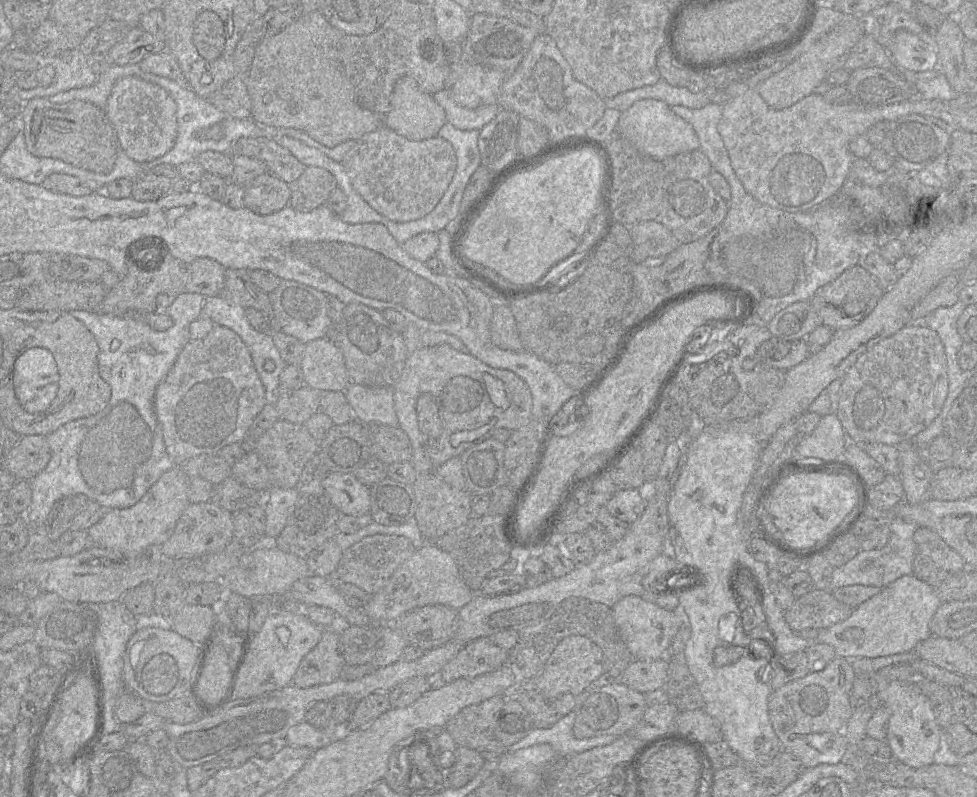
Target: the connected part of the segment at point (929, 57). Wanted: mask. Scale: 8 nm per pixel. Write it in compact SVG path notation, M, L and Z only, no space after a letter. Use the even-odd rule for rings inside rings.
M899 30L888 48L896 67L913 72L937 69L938 55L918 36Z

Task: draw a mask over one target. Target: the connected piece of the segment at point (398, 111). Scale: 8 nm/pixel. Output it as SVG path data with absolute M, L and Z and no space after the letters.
M403 77L397 81L391 97L390 110L384 116L384 126L409 140L422 141L437 137L439 130L446 123L443 108L432 95L424 92L413 78Z

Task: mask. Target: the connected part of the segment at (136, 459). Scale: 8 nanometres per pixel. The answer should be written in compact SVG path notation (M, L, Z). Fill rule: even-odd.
M182 291L163 311L173 320L172 327L165 331L155 331L146 323L127 317L84 310L70 312L87 327L96 339L99 374L111 387L111 397L109 404L102 411L68 422L46 436L51 449L51 459L46 468L29 481L32 500L24 516L30 533L44 532L46 519L55 503L72 495L83 494L104 510L129 508L138 503L149 488L175 466L164 445L161 427L154 410L154 396L157 386L166 377L178 355L190 341L189 326L194 320L207 317L215 325L227 327L235 332L248 348L267 394L271 398L278 392L279 375L287 364L281 358L277 347L273 345L271 333L252 328L246 318L245 308L232 303L221 295L204 297L198 293ZM268 359L275 363L272 371L264 369L264 363Z

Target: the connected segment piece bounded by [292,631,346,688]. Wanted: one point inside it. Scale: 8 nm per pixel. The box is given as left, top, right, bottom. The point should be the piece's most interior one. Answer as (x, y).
(323, 664)

